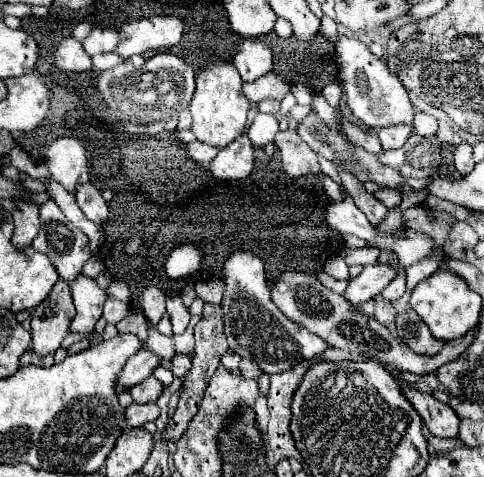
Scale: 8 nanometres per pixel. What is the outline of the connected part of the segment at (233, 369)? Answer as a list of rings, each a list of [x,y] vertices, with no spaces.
[[[229,349],[228,353],[226,353],[223,356],[221,363],[230,373],[239,375],[240,374],[240,369],[239,369],[240,361],[241,361],[241,357]]]

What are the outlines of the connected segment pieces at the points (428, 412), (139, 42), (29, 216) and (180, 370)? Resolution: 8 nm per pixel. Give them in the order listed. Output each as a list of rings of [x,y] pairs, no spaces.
[[[402,386],[402,390],[404,390],[406,398],[412,402],[412,406],[418,410],[424,424],[428,426],[428,430],[434,436],[458,438],[460,418],[456,416],[456,412],[448,404],[442,404],[434,396],[422,394],[410,386]]]
[[[153,16],[136,22],[136,26],[122,24],[122,42],[116,52],[124,58],[132,54],[144,54],[148,50],[170,48],[180,42],[182,22],[175,16]]]
[[[18,204],[14,212],[14,236],[12,244],[16,248],[28,248],[40,230],[38,206],[34,204]]]
[[[178,354],[178,356],[172,358],[172,372],[178,378],[184,378],[184,374],[190,370],[190,364],[192,364],[192,356],[190,354]]]

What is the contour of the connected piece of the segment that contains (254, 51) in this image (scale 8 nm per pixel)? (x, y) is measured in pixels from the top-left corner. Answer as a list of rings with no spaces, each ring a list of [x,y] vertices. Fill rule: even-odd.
[[[246,40],[234,56],[234,66],[244,82],[254,82],[272,70],[272,52],[262,42]]]

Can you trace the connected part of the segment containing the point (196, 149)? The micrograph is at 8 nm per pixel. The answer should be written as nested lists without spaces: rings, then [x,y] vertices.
[[[200,142],[188,144],[186,150],[188,150],[190,158],[192,158],[194,162],[198,162],[198,164],[208,164],[208,162],[212,162],[214,156],[216,156],[216,152],[218,152],[218,148],[210,148],[208,144],[200,144]]]

